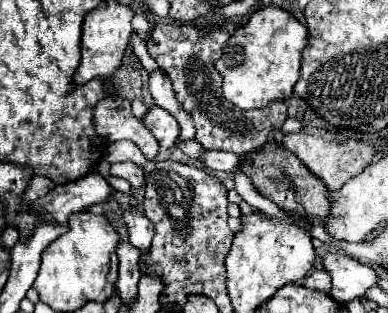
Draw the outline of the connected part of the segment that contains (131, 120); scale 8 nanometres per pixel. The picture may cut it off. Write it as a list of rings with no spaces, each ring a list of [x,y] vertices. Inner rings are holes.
[[[106,96],[94,106],[94,128],[108,142],[132,140],[148,160],[158,154],[158,140],[150,130],[132,114],[130,102],[118,96]]]

